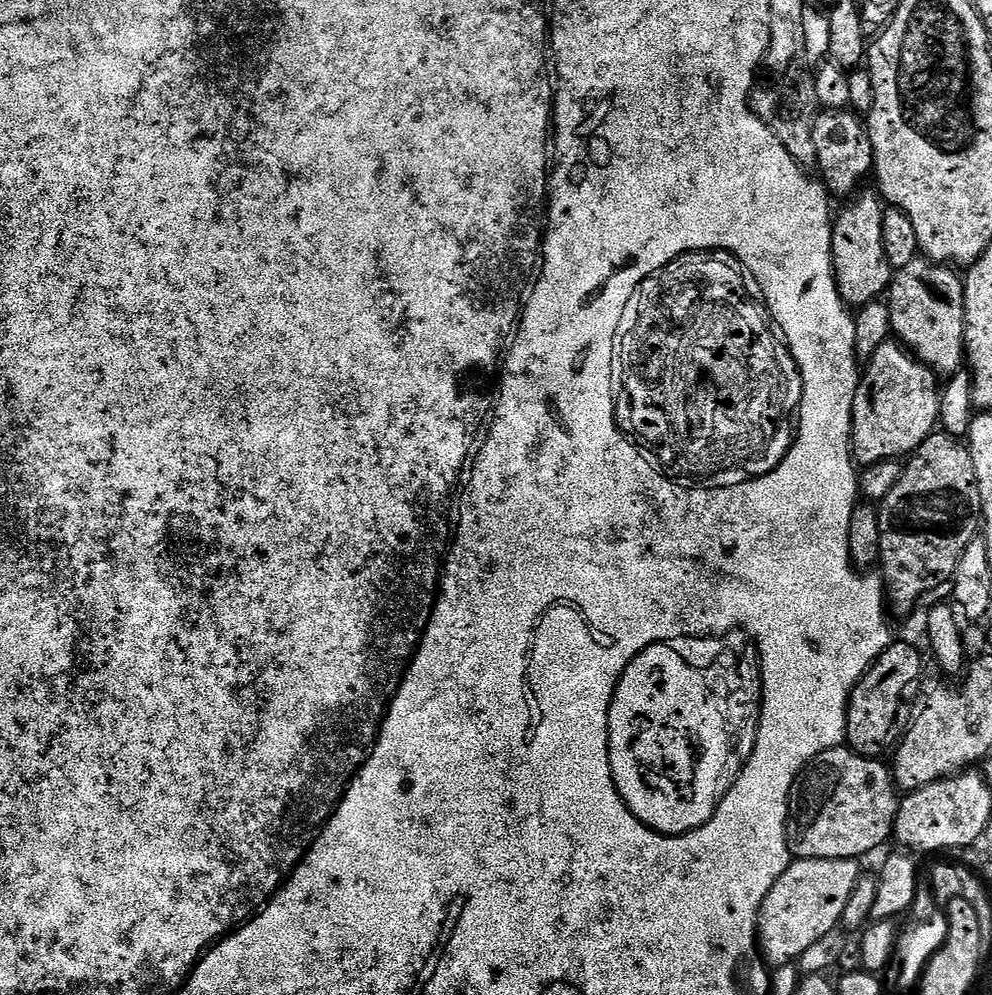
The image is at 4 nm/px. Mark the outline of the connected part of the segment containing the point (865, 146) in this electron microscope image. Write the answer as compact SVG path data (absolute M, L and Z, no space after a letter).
M821 111L814 122L815 167L820 168L819 179L833 197L851 198L861 191L864 179L873 175L874 150L870 142L867 123L856 112Z

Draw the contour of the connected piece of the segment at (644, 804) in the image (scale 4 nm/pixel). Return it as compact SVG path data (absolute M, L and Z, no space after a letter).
M705 634L703 636L683 636L680 640L669 640L642 648L627 664L622 678L616 682L616 693L608 708L608 753L614 786L620 799L631 810L636 819L661 836L685 836L695 828L702 827L718 810L730 786L744 771L744 764L751 760L756 738L760 731L760 705L762 685L760 682L760 654L757 645L744 634Z

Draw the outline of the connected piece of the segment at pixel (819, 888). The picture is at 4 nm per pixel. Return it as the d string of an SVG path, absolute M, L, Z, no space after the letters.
M797 860L774 882L770 894L760 907L758 948L772 964L788 964L799 961L800 956L822 934L837 931L842 910L854 894L854 886L862 875L861 865L854 860Z

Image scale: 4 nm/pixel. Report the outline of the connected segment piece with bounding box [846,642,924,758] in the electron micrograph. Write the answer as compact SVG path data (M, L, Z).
M893 642L891 646L874 661L867 674L861 678L848 699L846 718L846 744L853 752L873 758L883 757L888 747L891 749L892 735L904 708L904 695L912 688L912 683L920 676L924 660L912 644Z

